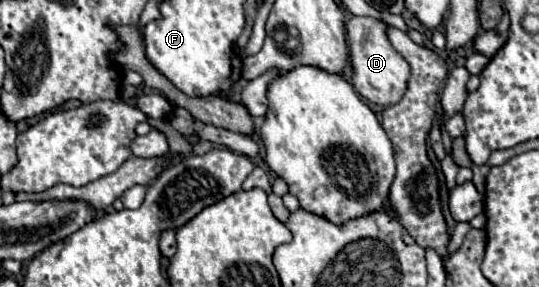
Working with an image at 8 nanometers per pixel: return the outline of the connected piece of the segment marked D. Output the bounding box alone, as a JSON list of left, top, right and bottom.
[346,17,410,107]

